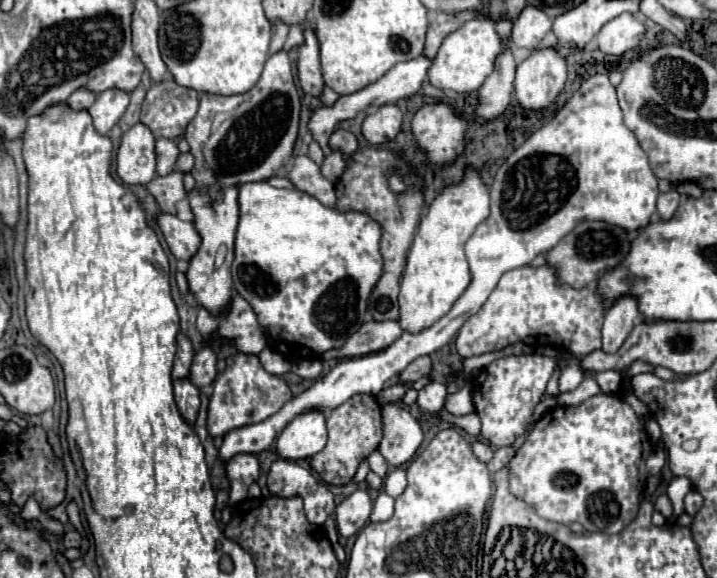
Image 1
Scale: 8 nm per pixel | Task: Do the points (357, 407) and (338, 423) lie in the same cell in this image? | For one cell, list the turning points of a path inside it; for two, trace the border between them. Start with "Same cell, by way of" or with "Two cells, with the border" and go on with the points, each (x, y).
Same cell, by way of (347, 427)

